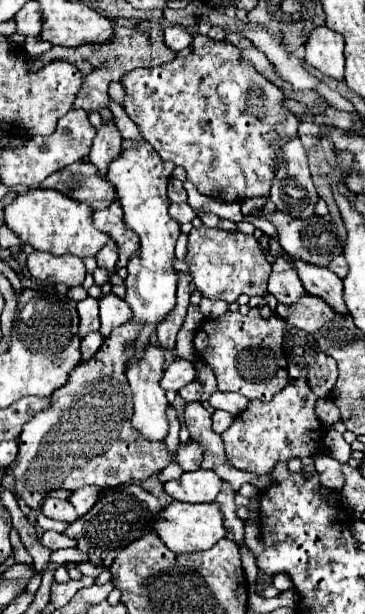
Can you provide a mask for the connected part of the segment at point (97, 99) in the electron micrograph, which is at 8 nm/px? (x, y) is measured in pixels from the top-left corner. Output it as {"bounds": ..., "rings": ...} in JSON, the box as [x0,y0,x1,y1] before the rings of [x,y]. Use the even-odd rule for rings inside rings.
{"bounds":[28,24,176,112],"rings":[[[114,24],[114,36],[110,38],[110,42],[82,44],[76,48],[54,46],[46,54],[28,60],[28,72],[38,72],[38,68],[44,68],[50,60],[64,60],[64,62],[78,66],[78,70],[82,72],[82,88],[74,100],[74,108],[82,108],[86,112],[102,112],[102,110],[110,110],[108,108],[110,106],[110,96],[108,96],[110,82],[120,82],[122,76],[126,76],[126,72],[132,72],[134,68],[158,66],[158,64],[170,62],[174,60],[174,54],[176,52],[164,46],[162,30],[152,30],[150,34],[144,34],[144,32],[136,32],[136,30]]]}

